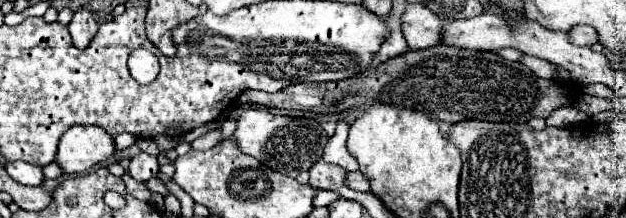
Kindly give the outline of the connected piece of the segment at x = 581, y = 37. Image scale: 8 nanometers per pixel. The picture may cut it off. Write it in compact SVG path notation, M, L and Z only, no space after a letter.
M575 25L569 29L569 41L573 41L573 45L591 47L597 43L597 31L587 25Z

